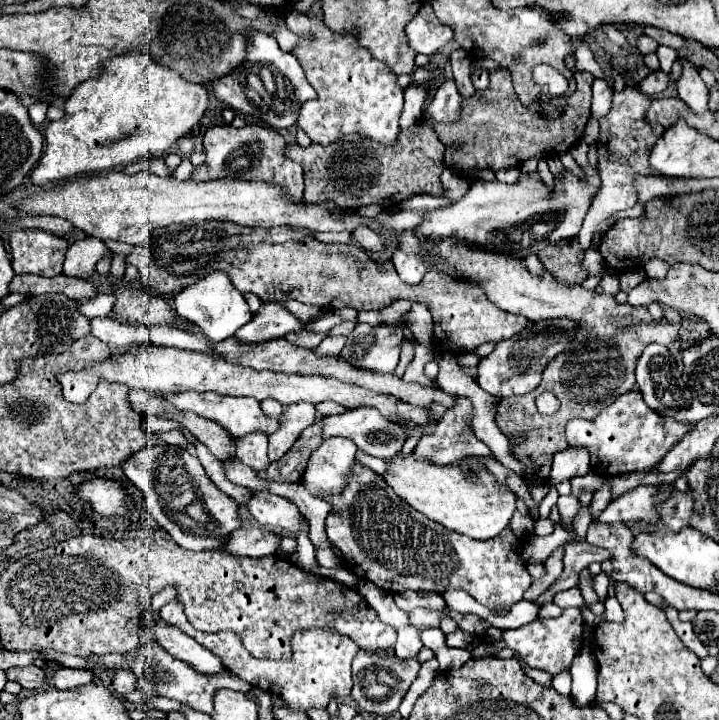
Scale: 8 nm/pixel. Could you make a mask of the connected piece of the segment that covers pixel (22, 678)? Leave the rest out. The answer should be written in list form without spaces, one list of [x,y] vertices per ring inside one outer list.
[[[30,665],[30,667],[22,667],[22,669],[8,669],[8,679],[12,681],[18,681],[24,689],[28,691],[36,691],[44,685],[46,681],[46,671],[36,667],[36,665]]]

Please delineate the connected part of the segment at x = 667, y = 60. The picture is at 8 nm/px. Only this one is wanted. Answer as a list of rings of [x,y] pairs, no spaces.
[[[658,47],[656,55],[660,57],[660,65],[662,65],[662,71],[666,74],[670,74],[672,63],[678,59],[678,53],[670,47]]]

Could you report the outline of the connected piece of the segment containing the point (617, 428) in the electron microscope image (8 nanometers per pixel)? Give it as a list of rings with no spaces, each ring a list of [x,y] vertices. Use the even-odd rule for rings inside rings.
[[[630,391],[604,407],[594,421],[572,419],[566,425],[566,439],[570,447],[582,447],[590,453],[592,471],[614,477],[618,473],[650,469],[666,453],[666,449],[670,449],[670,445],[690,429],[692,425],[682,425],[674,419],[660,417],[642,401],[638,391]]]

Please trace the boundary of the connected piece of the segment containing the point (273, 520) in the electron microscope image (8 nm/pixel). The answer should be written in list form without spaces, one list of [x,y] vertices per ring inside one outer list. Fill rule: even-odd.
[[[266,490],[254,493],[254,497],[248,503],[248,511],[260,525],[270,529],[290,531],[294,535],[306,529],[304,515],[298,511],[298,507],[290,499]]]

